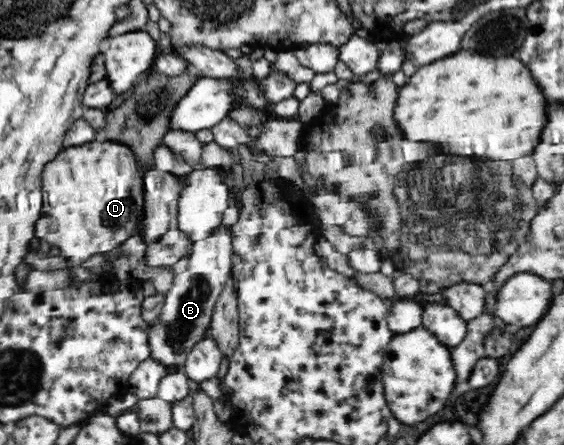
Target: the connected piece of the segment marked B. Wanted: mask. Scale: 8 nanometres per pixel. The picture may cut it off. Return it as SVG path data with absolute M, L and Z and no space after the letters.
M221 223L210 235L193 242L188 269L174 277L174 285L165 294L160 321L148 327L152 356L165 366L183 365L195 343L208 335L214 304L217 302L225 279L232 269L232 227Z

